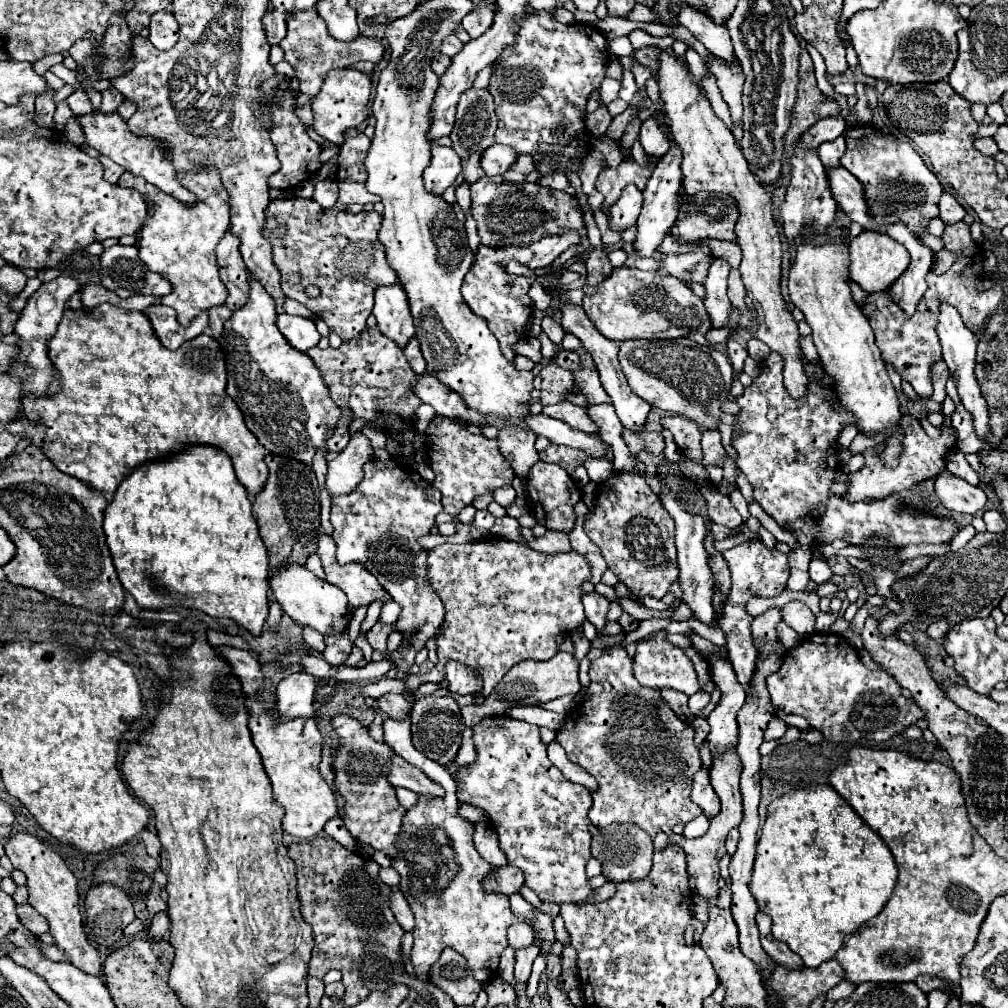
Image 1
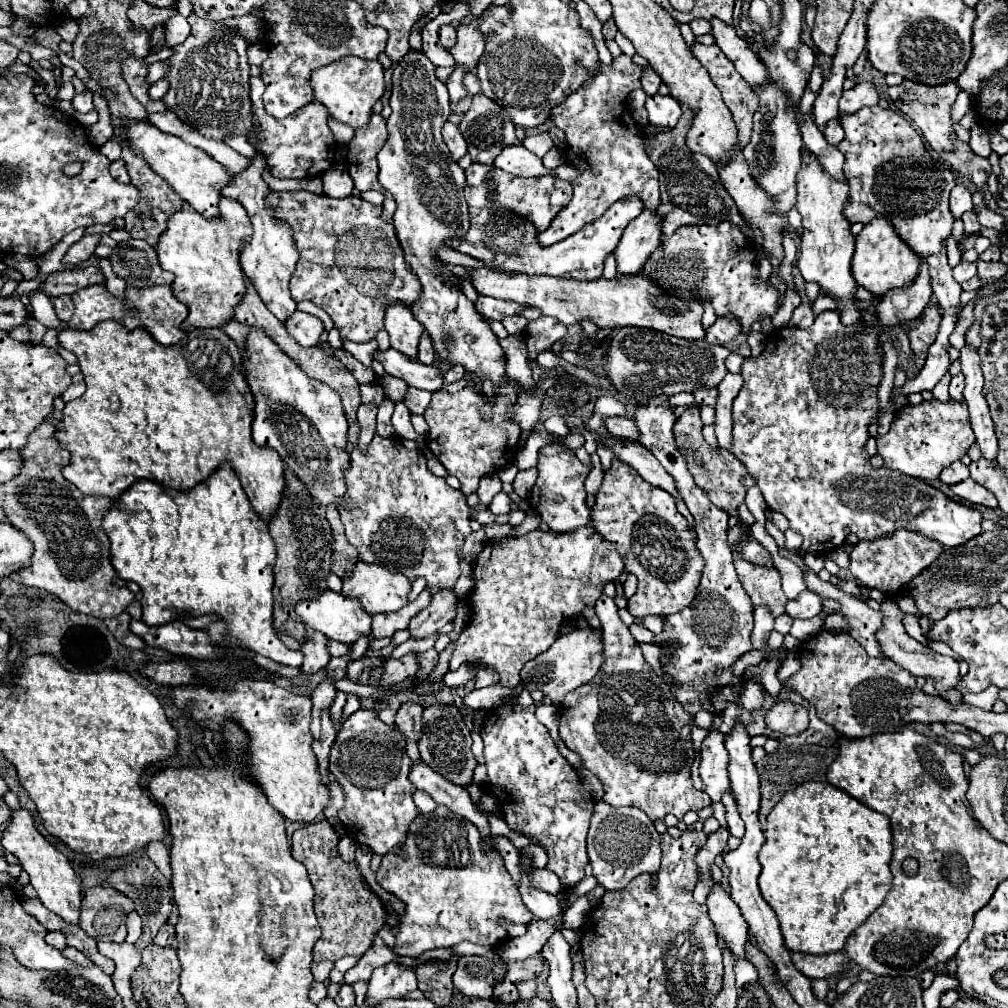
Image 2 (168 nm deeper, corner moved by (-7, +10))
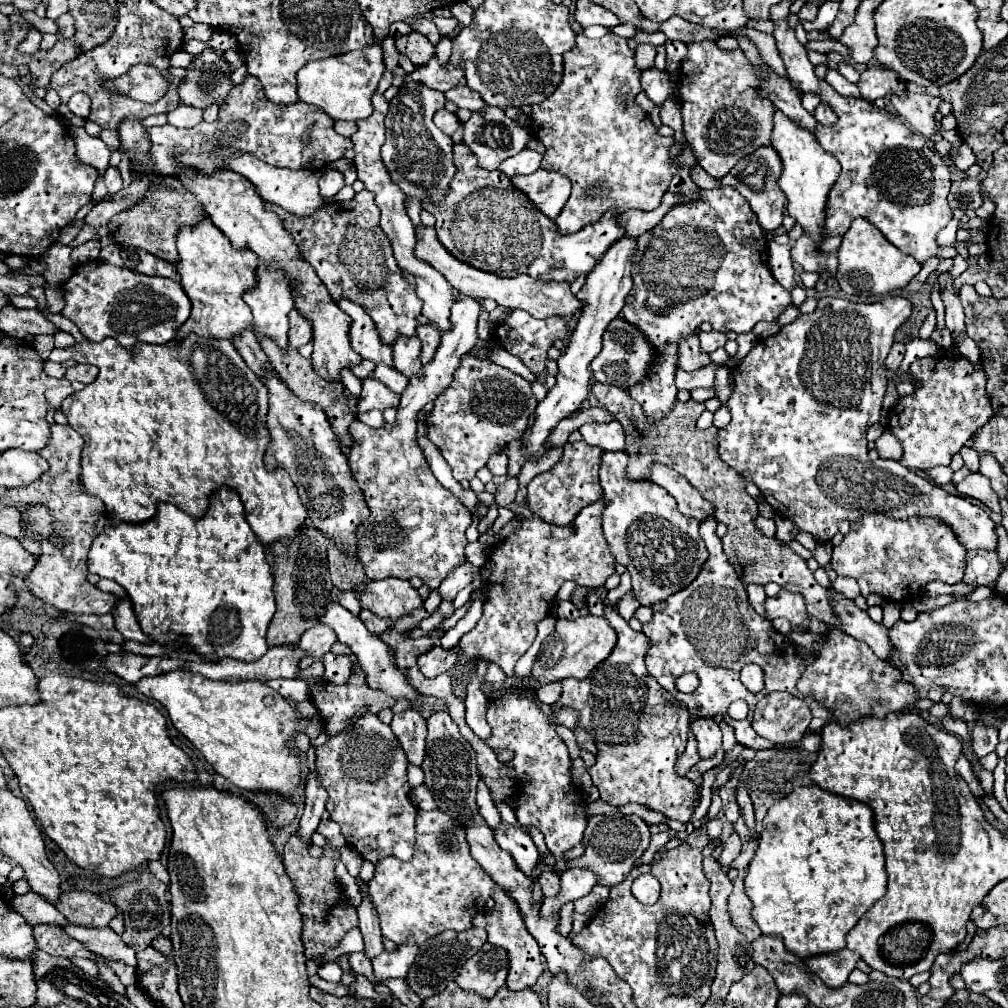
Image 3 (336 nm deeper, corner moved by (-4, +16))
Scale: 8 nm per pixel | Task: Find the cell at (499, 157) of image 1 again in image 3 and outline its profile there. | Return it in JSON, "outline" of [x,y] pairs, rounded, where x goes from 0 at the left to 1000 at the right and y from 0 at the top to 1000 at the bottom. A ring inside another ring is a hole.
{"outline":[[[521,147],[519,151],[511,153],[509,157],[499,159],[497,171],[503,173],[505,177],[507,177],[507,175],[523,175],[523,173],[533,171],[533,169],[535,169],[535,163],[537,163],[537,153]]]}

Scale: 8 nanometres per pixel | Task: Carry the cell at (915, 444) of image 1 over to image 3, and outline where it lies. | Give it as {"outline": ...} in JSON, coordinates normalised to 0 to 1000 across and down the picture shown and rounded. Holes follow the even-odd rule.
{"outline":[[[932,347],[932,351],[928,353],[908,357],[902,365],[902,371],[908,377],[908,389],[892,395],[892,399],[886,403],[882,411],[882,423],[896,442],[894,460],[906,468],[926,464],[926,462],[941,462],[943,454],[957,442],[957,438],[985,413],[983,397],[977,387],[979,373],[975,369],[975,361],[973,359],[965,361],[955,353],[943,355],[938,347]]]}

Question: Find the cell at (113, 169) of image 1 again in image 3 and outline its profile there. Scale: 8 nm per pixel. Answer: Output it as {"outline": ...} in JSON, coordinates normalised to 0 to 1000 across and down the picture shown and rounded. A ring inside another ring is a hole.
{"outline":[[[106,167],[104,171],[104,185],[106,185],[106,192],[114,192],[120,188],[120,173],[116,167]]]}

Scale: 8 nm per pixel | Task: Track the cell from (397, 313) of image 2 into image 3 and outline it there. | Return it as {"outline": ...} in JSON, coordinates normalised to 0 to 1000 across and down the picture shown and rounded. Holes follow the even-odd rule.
{"outline":[[[396,335],[390,341],[390,365],[402,375],[416,373],[420,361],[416,357],[418,339],[416,335]]]}

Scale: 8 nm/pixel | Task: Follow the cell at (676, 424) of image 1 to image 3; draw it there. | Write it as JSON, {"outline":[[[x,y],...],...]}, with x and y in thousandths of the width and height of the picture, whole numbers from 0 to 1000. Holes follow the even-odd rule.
{"outline":[[[588,379],[586,391],[592,395],[596,403],[600,403],[612,419],[616,419],[620,433],[622,433],[622,444],[624,460],[622,460],[622,474],[628,478],[644,476],[646,460],[656,458],[668,466],[672,466],[676,472],[680,472],[688,484],[691,484],[709,504],[709,514],[721,522],[721,530],[715,534],[717,546],[731,565],[737,579],[763,579],[769,577],[779,585],[791,587],[799,593],[803,611],[818,617],[828,619],[828,609],[824,605],[822,597],[822,585],[813,581],[807,573],[807,567],[801,563],[801,558],[791,552],[781,540],[773,538],[771,534],[761,534],[751,522],[751,498],[739,488],[739,480],[735,478],[733,470],[721,462],[711,448],[711,425],[705,423],[701,427],[691,427],[691,415],[699,407],[699,401],[684,397],[684,399],[670,399],[670,405],[658,413],[652,419],[640,417],[638,405],[634,405],[634,399],[626,397],[624,389],[606,381]]]}

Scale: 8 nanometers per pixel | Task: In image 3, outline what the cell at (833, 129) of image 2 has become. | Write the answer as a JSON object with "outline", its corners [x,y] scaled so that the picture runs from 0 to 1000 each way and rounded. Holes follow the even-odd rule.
{"outline":[[[814,101],[814,103],[811,105],[811,109],[809,109],[809,119],[811,119],[813,123],[824,125],[824,123],[830,121],[830,115],[828,115],[828,111],[826,111],[824,107],[820,107],[820,103]]]}

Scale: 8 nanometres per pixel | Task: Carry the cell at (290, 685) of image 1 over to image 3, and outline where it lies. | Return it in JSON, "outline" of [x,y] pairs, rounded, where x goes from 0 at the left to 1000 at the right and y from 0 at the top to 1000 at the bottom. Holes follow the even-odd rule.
{"outline":[[[313,619],[299,631],[295,643],[307,647],[311,653],[318,653],[322,647],[328,645],[332,637],[334,637],[334,631],[328,623],[324,623],[322,619]]]}

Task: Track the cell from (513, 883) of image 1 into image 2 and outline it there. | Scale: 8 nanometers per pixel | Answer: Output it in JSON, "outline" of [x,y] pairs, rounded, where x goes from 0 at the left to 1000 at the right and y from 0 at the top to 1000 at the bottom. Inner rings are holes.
{"outline":[[[528,861],[526,863],[526,879],[534,881],[534,883],[540,883],[544,887],[554,887],[558,883],[558,877],[554,873],[554,869],[546,863],[534,863],[534,861]]]}

